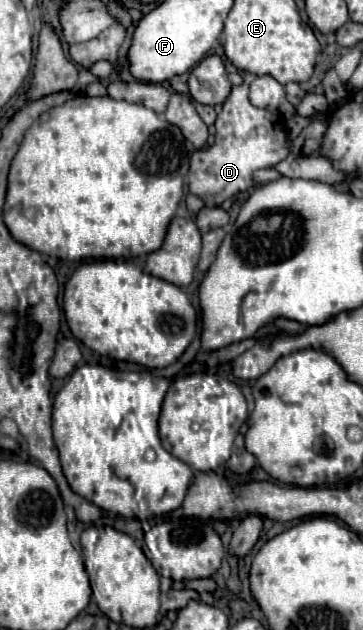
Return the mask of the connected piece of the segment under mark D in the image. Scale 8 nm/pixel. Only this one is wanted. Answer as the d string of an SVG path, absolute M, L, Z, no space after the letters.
M249 81L233 87L223 103L223 111L215 121L215 143L207 149L199 149L191 157L189 169L189 191L203 199L205 205L221 205L225 199L247 191L255 185L253 173L263 167L275 167L291 153L287 133L279 117L267 109L257 109L249 101Z

